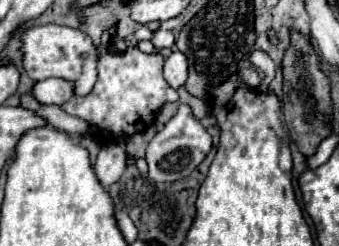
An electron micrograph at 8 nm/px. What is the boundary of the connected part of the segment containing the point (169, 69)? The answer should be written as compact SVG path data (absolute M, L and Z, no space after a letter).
M172 51L164 61L164 79L170 87L178 89L188 79L188 59L182 51Z

